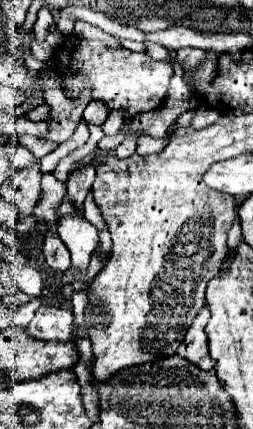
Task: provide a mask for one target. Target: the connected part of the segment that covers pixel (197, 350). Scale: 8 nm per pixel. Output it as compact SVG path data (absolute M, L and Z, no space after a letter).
M205 307L201 315L193 321L193 327L189 327L189 333L185 335L183 343L177 349L177 355L187 359L189 363L197 365L201 371L211 371L213 361L209 359L209 349L207 349L207 339L205 339L205 323L209 319L209 309Z

